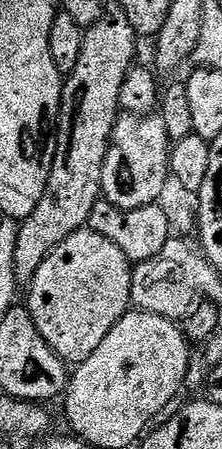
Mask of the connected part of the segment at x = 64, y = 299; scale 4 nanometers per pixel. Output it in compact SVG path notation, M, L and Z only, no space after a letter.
M87 227L71 233L61 245L53 247L27 282L26 308L38 335L61 361L85 361L129 312L132 270L128 257L110 239L102 239L102 235Z

